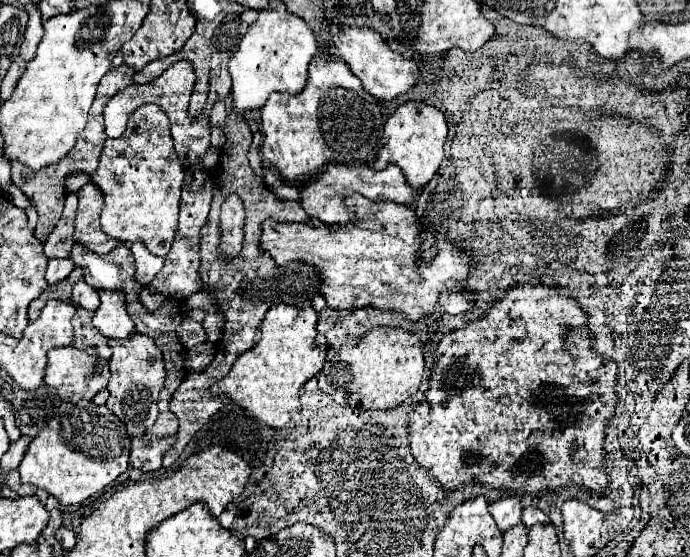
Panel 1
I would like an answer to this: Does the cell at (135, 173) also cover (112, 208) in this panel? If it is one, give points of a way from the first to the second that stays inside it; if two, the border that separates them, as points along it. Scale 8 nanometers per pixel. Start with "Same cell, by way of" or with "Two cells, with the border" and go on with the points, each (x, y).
Same cell, by way of (127, 183)

